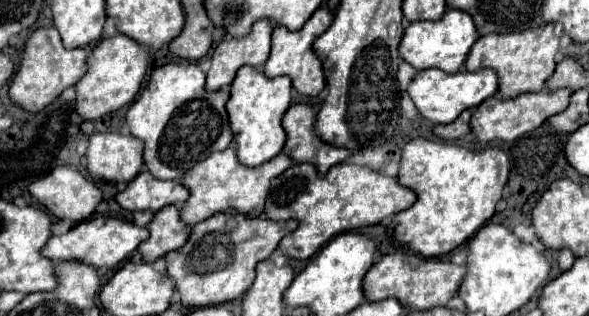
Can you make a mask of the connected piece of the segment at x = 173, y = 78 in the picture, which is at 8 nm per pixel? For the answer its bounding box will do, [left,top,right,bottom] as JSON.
[126,61,234,179]

